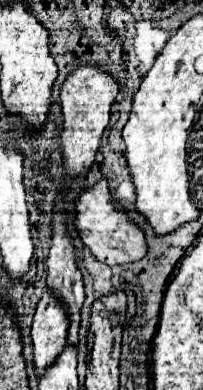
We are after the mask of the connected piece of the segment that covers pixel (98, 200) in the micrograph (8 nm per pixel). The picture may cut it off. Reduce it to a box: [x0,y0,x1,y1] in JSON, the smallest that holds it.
[75,180,147,266]

